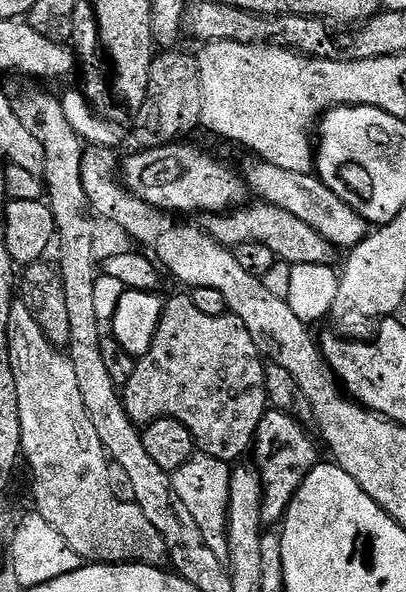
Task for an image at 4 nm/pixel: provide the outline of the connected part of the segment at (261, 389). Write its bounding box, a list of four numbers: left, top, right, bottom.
[122,295,269,462]

